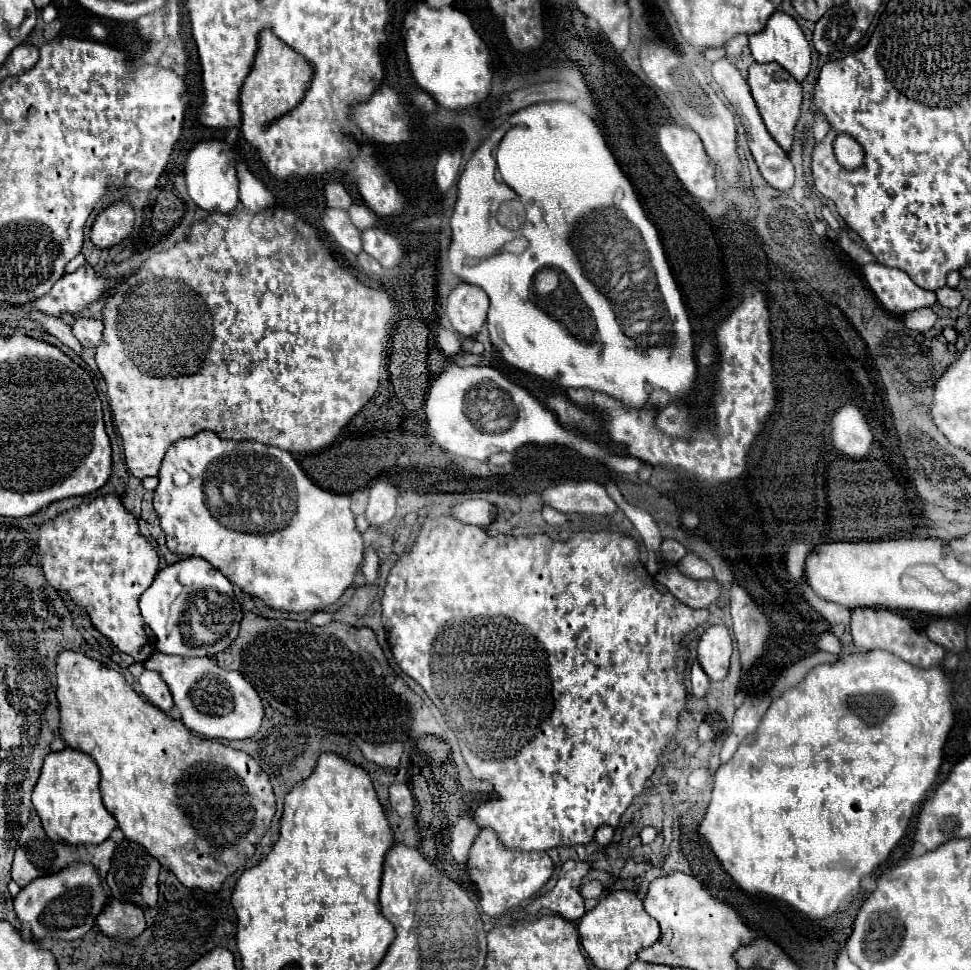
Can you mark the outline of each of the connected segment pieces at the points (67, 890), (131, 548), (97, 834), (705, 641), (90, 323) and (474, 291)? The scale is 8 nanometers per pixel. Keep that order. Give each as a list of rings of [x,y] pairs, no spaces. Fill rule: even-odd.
[[[74,863],[54,875],[40,877],[26,885],[14,897],[14,911],[22,923],[28,923],[36,941],[56,939],[74,941],[84,937],[96,923],[96,915],[106,905],[106,891],[96,869],[90,865]]]
[[[98,495],[88,503],[80,503],[78,507],[44,521],[38,531],[38,563],[48,585],[58,593],[66,593],[70,601],[76,603],[76,607],[84,609],[90,615],[94,627],[120,651],[128,653],[134,661],[140,663],[144,663],[144,659],[156,651],[154,633],[146,633],[146,623],[140,615],[138,597],[148,589],[148,585],[152,585],[154,575],[158,573],[160,557],[154,545],[140,533],[138,519],[122,505],[118,495]]]
[[[64,749],[46,755],[42,775],[32,793],[32,805],[50,839],[68,845],[98,845],[108,839],[116,827],[116,819],[102,805],[98,781],[100,771],[96,763],[82,751]]]
[[[714,625],[704,631],[698,641],[698,661],[710,681],[722,681],[728,673],[732,655],[732,639],[726,627]]]
[[[76,317],[72,333],[82,343],[82,347],[98,347],[102,341],[102,321]]]
[[[468,283],[456,285],[448,295],[448,319],[456,333],[462,337],[478,335],[488,313],[488,295]]]

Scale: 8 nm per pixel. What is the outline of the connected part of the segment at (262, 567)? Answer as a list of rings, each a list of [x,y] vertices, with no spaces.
[[[202,431],[202,433],[196,433],[192,437],[178,439],[168,449],[168,453],[162,461],[158,479],[160,479],[160,483],[154,491],[154,509],[160,515],[160,525],[162,525],[162,531],[166,535],[168,549],[172,553],[184,555],[184,557],[190,557],[190,555],[204,557],[224,577],[228,577],[228,581],[232,585],[238,585],[242,591],[250,593],[252,597],[262,599],[268,607],[282,609],[282,611],[296,611],[296,613],[320,611],[320,609],[326,609],[328,605],[332,605],[334,601],[338,601],[340,595],[344,593],[344,589],[354,581],[354,573],[358,571],[358,567],[362,563],[364,545],[362,545],[362,537],[360,537],[360,533],[356,531],[356,525],[354,525],[354,515],[350,511],[350,497],[348,495],[336,495],[336,493],[324,491],[318,485],[314,485],[302,473],[302,469],[296,465],[294,457],[288,451],[276,449],[272,445],[256,443],[256,441],[224,441],[218,435],[214,435],[212,431]]]

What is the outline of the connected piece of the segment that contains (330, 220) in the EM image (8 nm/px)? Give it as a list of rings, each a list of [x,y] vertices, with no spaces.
[[[326,209],[322,215],[322,225],[326,233],[346,251],[352,251],[358,255],[362,251],[360,231],[350,221],[350,215],[346,209]]]

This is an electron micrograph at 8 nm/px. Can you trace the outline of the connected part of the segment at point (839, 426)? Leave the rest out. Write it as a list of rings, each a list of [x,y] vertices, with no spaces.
[[[840,405],[830,417],[832,447],[850,459],[864,459],[872,447],[872,431],[858,407]]]

